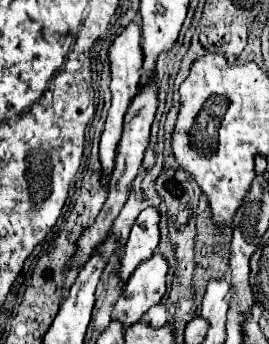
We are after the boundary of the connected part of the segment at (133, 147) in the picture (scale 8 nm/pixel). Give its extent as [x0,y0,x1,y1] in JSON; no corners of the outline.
[72,82,158,268]

